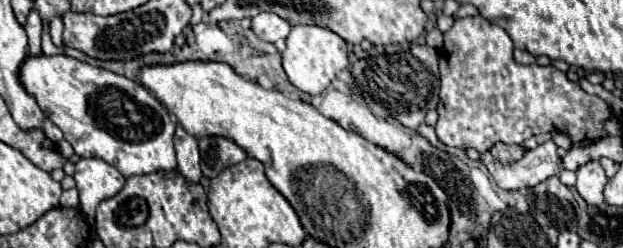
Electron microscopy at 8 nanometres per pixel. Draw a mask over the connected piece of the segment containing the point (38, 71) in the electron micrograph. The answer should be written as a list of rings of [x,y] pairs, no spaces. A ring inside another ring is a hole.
[[[66,55],[28,57],[20,69],[20,81],[24,83],[26,91],[36,97],[40,109],[62,129],[64,139],[80,157],[104,159],[124,177],[168,171],[176,167],[176,151],[172,143],[176,123],[170,119],[166,107],[162,107],[162,103],[158,103],[158,99],[154,99],[154,95],[150,95],[150,91],[146,91],[142,85]]]

